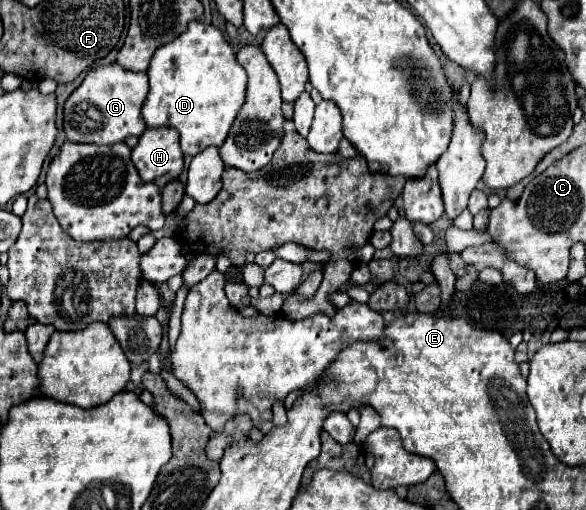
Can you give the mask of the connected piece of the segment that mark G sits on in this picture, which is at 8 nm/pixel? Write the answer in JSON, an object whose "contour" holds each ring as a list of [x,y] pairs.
{"contour":[[[108,64],[90,70],[84,82],[68,96],[64,104],[66,140],[80,144],[112,146],[116,142],[124,142],[128,136],[140,136],[144,132],[140,108],[146,94],[148,94],[146,74],[130,72],[118,64]]]}

